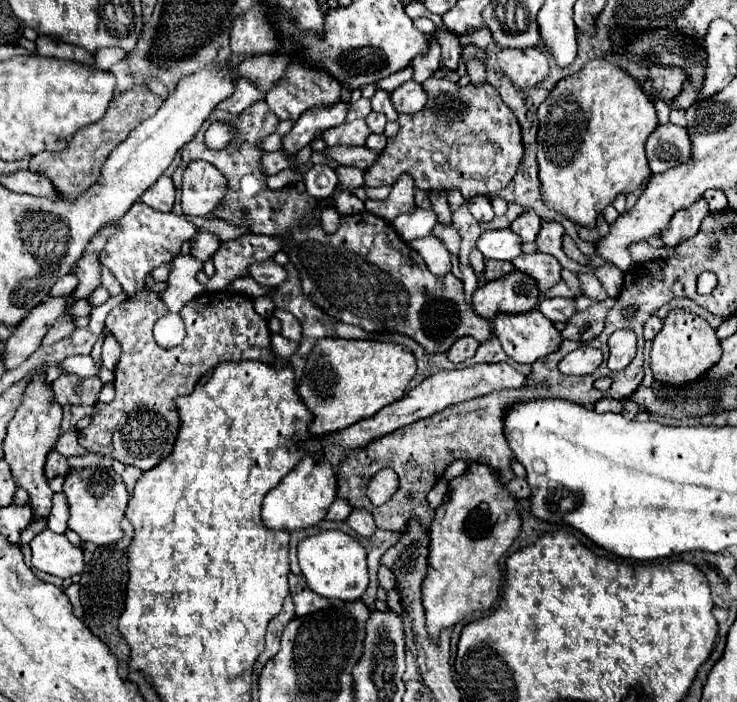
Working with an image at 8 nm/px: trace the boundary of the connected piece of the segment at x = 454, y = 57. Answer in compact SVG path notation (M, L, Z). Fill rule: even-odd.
M443 26L437 28L437 36L439 36L439 44L441 44L441 52L443 52L443 60L441 64L455 72L459 66L459 54L461 54L461 44L459 40L455 40L455 36L451 36L451 32L443 32Z

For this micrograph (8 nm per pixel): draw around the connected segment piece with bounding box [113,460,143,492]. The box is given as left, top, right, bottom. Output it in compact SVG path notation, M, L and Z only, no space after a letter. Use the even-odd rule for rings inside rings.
M113 462L113 470L123 478L123 482L127 484L127 490L131 492L133 490L133 486L135 486L135 482L141 478L141 470L139 468L135 468L135 466L127 466L127 464L123 464L123 462Z

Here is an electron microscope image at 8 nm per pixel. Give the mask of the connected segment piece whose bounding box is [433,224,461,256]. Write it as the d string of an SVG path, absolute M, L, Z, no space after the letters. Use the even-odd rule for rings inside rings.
M437 224L435 230L433 230L433 234L445 242L447 250L449 250L453 256L459 256L461 236L459 236L459 232L453 228L453 224L449 224L449 226L445 226L445 224Z

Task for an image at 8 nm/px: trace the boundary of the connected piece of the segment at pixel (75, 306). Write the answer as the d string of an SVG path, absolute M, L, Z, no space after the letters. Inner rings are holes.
M87 299L78 300L68 307L69 312L74 318L89 316L92 310Z

